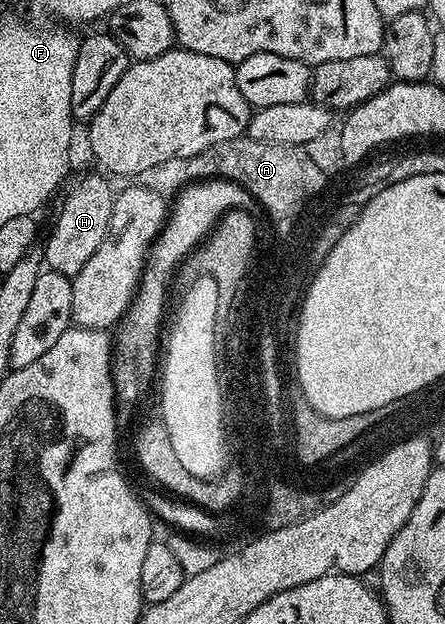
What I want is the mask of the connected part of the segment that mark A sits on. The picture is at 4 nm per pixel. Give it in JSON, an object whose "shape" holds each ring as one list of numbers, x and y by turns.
{"shape":[[248,135,227,142,215,142,215,146,207,146,207,150,191,154,191,158,171,158,167,162,159,162,159,166,147,173,148,187,166,198,176,197,185,185,200,180,230,180,243,186,243,190,256,198,258,205,269,204,269,212,273,212,277,220,289,220,289,216,301,208,301,200,305,200,305,196,319,194,327,183,325,173,311,162,304,147,268,144,251,140]]}

